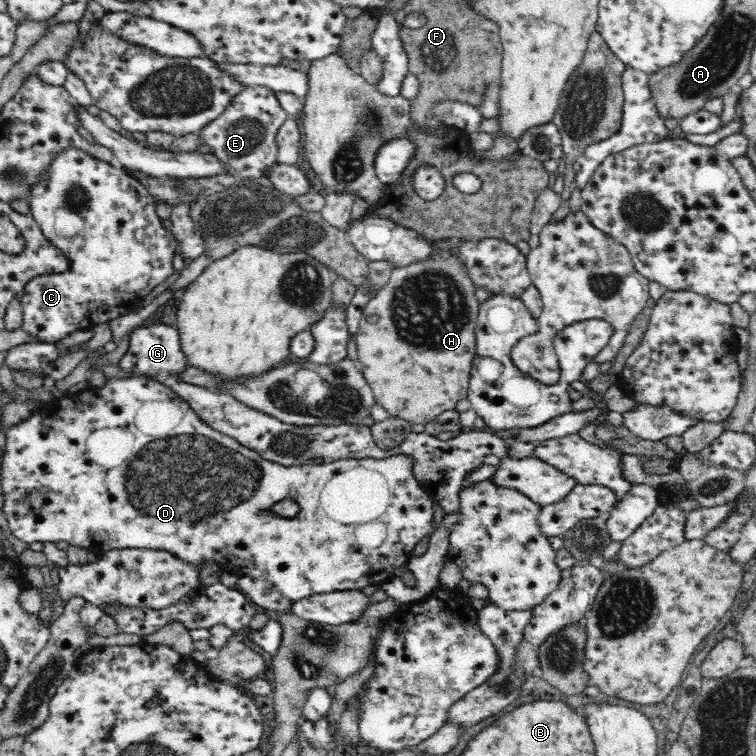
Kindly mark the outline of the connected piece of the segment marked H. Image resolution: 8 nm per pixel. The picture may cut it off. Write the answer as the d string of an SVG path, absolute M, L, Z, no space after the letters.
M440 250L438 254L432 254L424 260L416 260L408 266L398 266L392 269L389 282L364 306L362 317L356 336L356 347L358 348L358 361L362 365L361 373L365 381L374 393L377 404L383 406L390 414L410 422L412 425L433 422L439 414L446 410L454 410L460 400L467 398L469 391L469 378L471 377L472 360L476 357L475 329L478 322L480 303L476 298L476 285L465 271L465 266L459 262L453 252Z

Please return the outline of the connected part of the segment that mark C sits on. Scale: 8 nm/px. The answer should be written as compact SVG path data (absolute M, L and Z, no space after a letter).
M68 148L68 150L60 152L60 154L56 154L56 158L52 160L48 172L32 186L28 204L31 208L29 214L38 223L44 236L68 259L68 270L64 270L60 274L40 275L32 278L18 296L23 309L23 324L21 328L24 332L39 340L37 345L51 346L74 332L79 330L90 331L98 324L109 323L111 320L134 312L137 304L144 300L156 286L166 281L166 278L173 273L172 258L174 258L178 251L177 244L172 231L166 229L162 225L162 219L156 215L156 198L148 191L148 187L140 183L136 177L126 174L116 162L104 162L90 156L79 148Z

